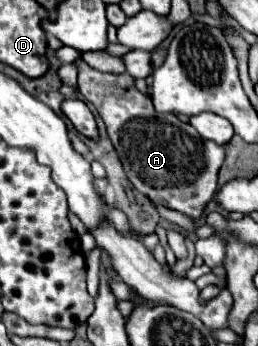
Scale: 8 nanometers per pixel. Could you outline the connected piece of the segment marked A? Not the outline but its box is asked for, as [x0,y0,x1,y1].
[75,60,229,218]

